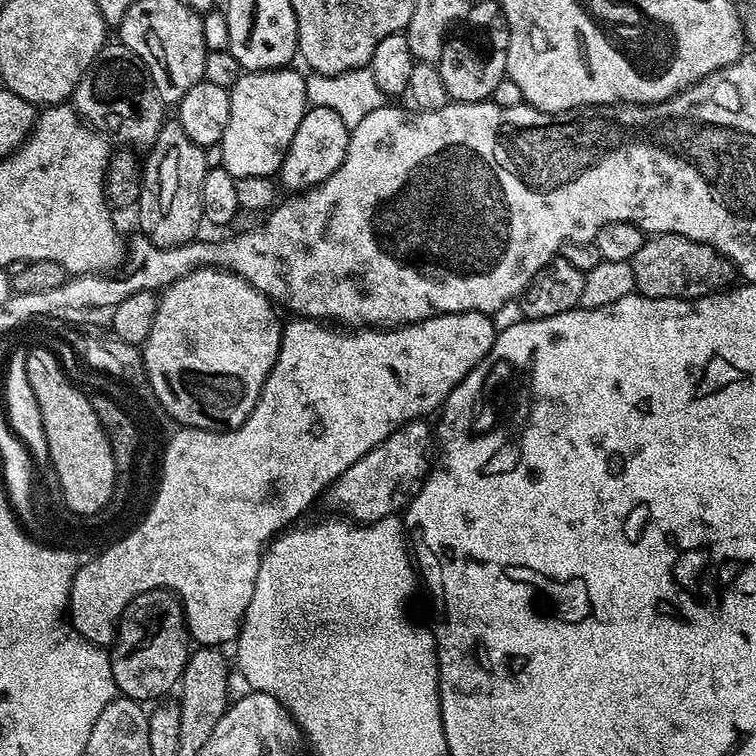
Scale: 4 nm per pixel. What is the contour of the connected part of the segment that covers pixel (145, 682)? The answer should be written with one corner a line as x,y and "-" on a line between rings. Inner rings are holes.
155,588
138,594
124,607
116,638
110,645
112,673
117,693
131,700
159,701
180,683
180,676
190,655
190,633
183,607
173,593

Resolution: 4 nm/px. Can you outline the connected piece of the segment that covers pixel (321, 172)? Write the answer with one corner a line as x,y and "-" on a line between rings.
309,107
305,111
302,122
298,122
298,130
294,130
294,138
284,155
284,161
278,173
278,180
281,185
289,188
289,193
300,194
305,190
321,184
346,158
348,149
348,138
350,129
334,110
325,108

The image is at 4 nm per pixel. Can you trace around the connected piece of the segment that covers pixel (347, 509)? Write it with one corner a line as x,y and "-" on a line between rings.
421,418
400,425
397,432
390,434
390,438
358,458
350,470
342,470
338,479
326,489
326,501
336,511
333,513
343,514
358,524
373,524
399,513
424,475
428,439
434,436
433,425
431,428
428,423
427,419

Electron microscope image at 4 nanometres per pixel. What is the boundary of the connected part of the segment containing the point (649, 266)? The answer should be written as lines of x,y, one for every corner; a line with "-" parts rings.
652,234
647,237
630,261
634,270
634,282
636,292
646,298
674,298
675,300
697,300
699,296
710,296
723,292
733,283
734,269
732,263
718,250
714,250
709,244
694,242
682,234

